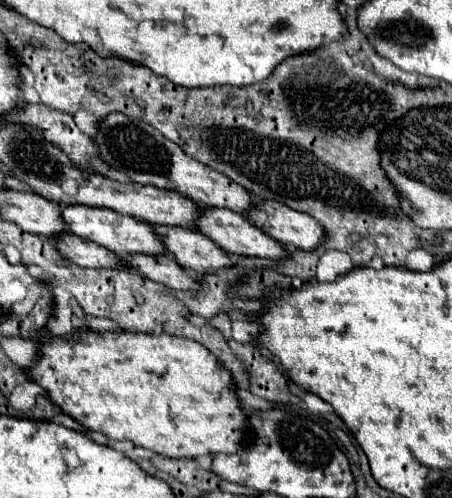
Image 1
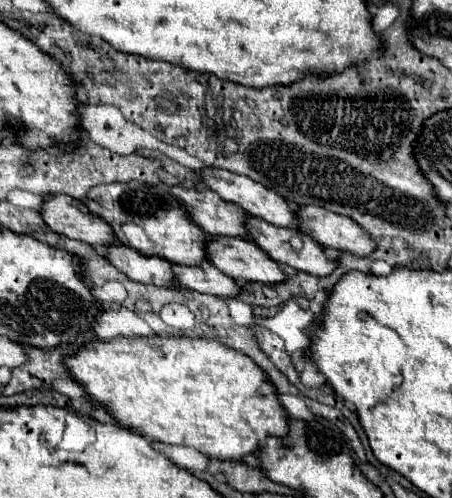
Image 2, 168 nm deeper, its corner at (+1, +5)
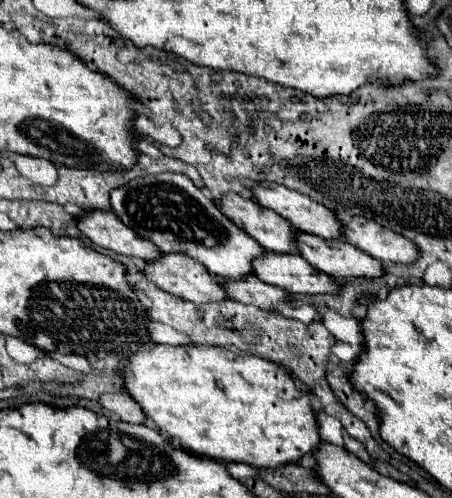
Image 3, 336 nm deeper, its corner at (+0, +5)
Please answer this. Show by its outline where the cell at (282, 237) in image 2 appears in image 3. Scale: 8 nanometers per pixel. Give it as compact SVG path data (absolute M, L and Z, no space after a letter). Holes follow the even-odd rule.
M301 232L297 236L297 244L299 254L303 254L311 266L333 276L335 280L379 278L385 274L383 264L377 258L365 254L345 240L325 240L315 234Z

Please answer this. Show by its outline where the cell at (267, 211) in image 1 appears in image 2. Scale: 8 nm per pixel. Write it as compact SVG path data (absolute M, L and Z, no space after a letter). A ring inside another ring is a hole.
M320 206L298 208L298 230L306 232L318 244L356 256L368 256L374 250L374 240L354 220Z

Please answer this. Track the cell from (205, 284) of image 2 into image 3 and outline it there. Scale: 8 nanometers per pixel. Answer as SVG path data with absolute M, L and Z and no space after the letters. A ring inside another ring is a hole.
M247 276L243 280L227 280L223 286L231 300L253 304L263 310L273 310L277 304L291 302L291 294L287 294L287 290L265 284L255 276Z

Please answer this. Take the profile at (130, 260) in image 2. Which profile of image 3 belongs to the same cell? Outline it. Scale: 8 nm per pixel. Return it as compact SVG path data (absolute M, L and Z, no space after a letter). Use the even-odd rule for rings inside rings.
M165 254L161 260L153 260L147 262L147 266L143 268L145 276L155 282L161 290L179 296L183 300L189 300L193 304L207 304L207 302L223 302L227 300L223 282L217 276L211 276L207 272L207 268L203 268L201 264L195 264L195 260L191 260L189 256L183 254Z

